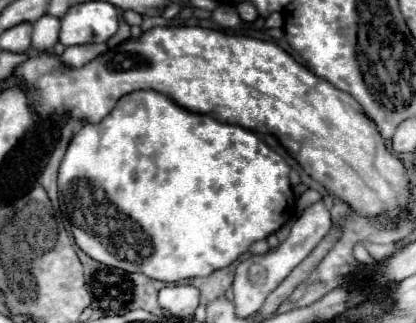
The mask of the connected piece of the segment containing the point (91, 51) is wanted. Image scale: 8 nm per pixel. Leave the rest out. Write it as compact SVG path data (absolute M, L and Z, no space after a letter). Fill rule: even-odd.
M74 45L66 47L66 51L60 55L60 61L68 67L84 67L92 59L96 59L100 53L104 53L106 45Z

